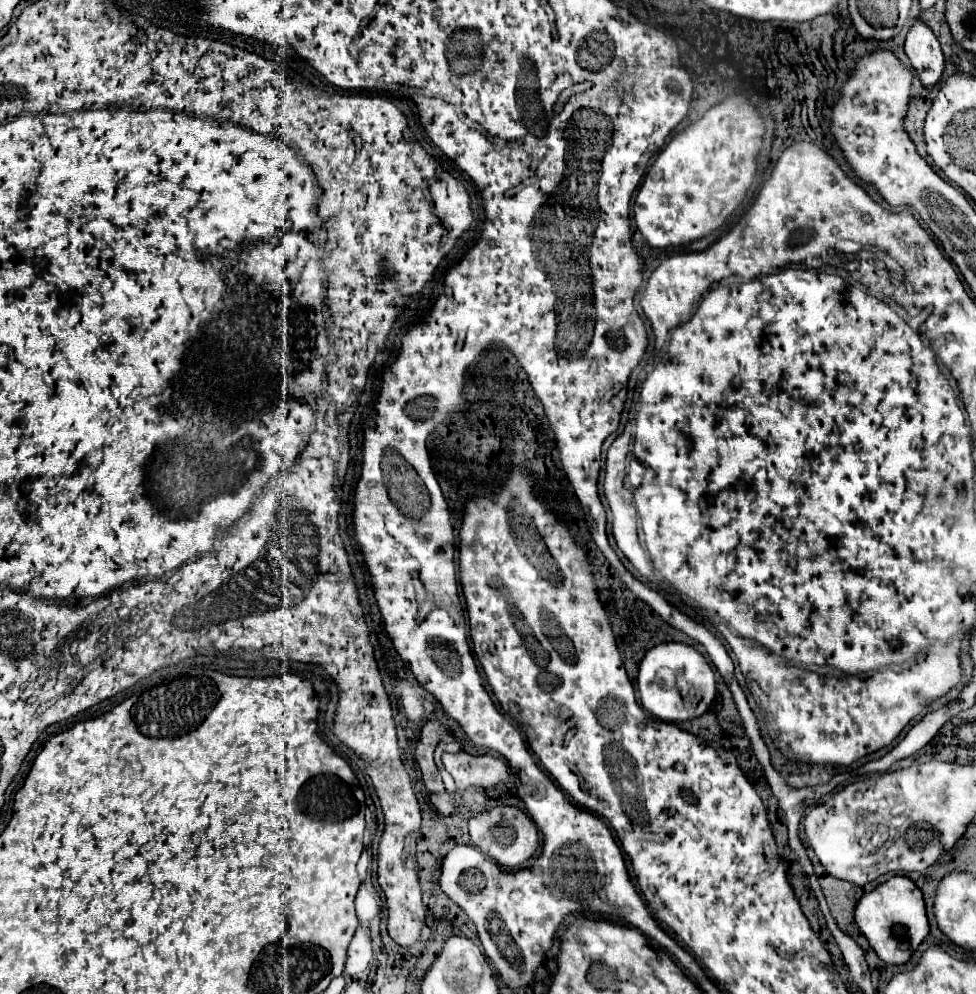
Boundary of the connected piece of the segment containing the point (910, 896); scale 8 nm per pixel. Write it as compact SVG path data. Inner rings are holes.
M894 876L888 882L880 884L876 890L866 894L860 904L856 906L856 924L868 938L870 946L876 950L876 954L888 962L888 964L904 964L910 960L912 952L918 948L918 944L928 936L928 918L926 908L922 900L922 892L916 888L916 884L910 878ZM910 940L910 948L902 950L900 942Z

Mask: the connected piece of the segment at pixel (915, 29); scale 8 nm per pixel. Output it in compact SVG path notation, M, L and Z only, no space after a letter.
M918 20L910 26L906 36L906 56L916 68L924 86L934 86L944 70L944 54L940 50L940 42L928 24Z

